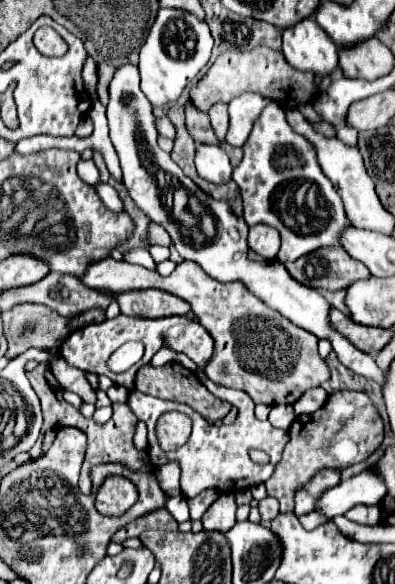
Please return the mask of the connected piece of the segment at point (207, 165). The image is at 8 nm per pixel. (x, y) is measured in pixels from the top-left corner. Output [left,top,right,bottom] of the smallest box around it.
[195,143,233,183]

